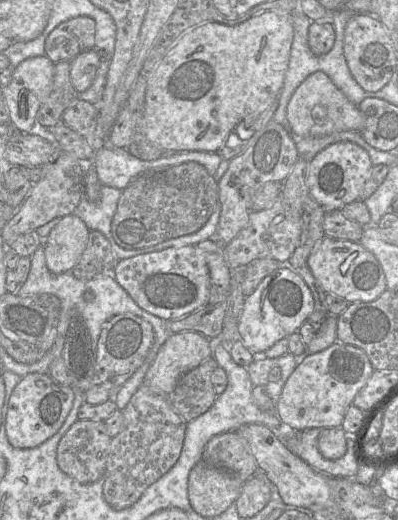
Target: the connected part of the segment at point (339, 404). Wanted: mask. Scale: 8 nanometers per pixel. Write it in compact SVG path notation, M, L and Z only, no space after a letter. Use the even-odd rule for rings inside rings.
M339 341L320 352L305 353L283 387L276 404L276 414L285 428L294 431L341 427L348 407L373 371L362 349Z

